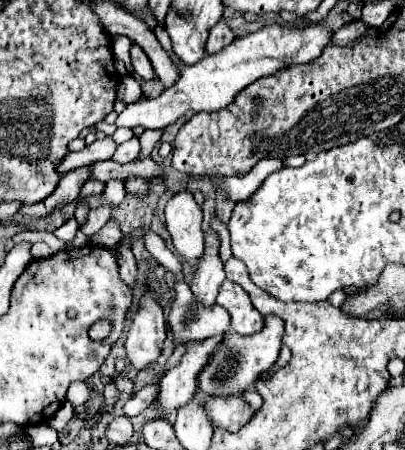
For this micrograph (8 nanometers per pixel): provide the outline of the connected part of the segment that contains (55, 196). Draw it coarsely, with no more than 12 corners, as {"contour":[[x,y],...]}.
{"contour":[[81,166],[61,178],[57,190],[19,214],[45,218],[79,196],[91,166]]}

